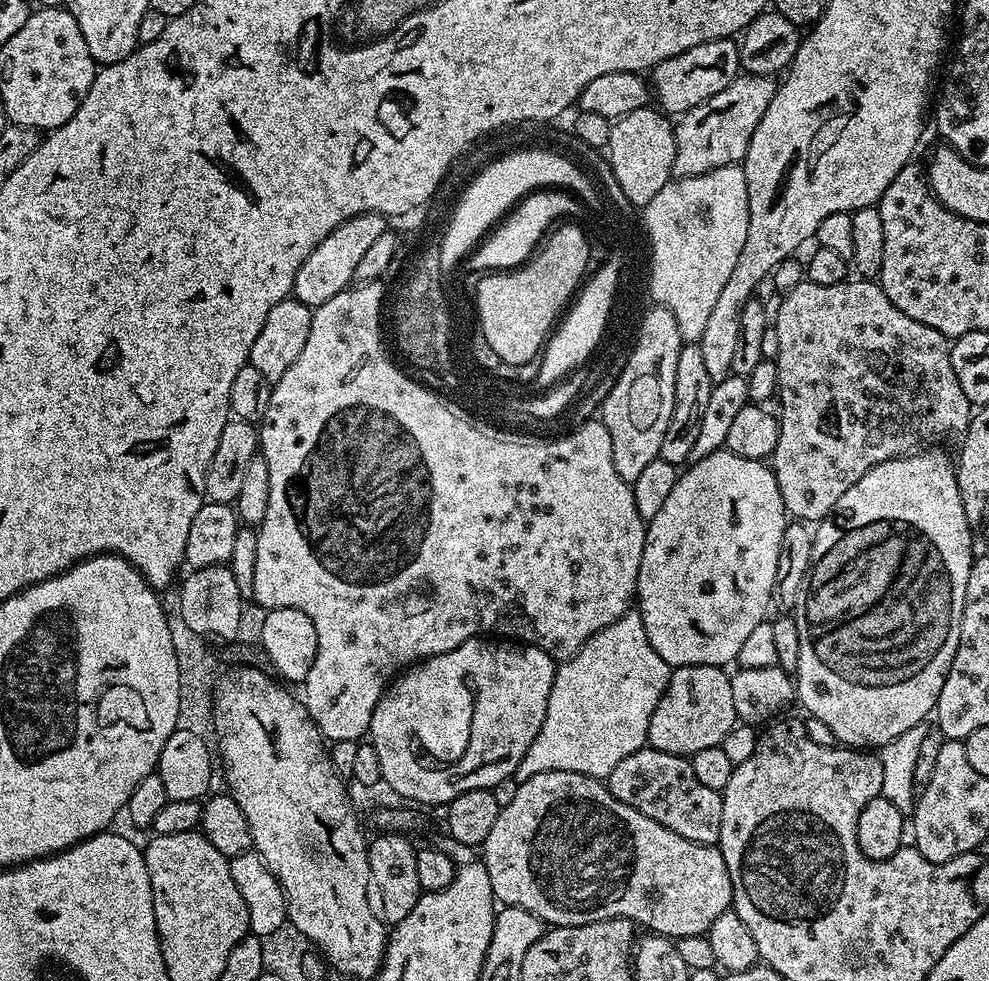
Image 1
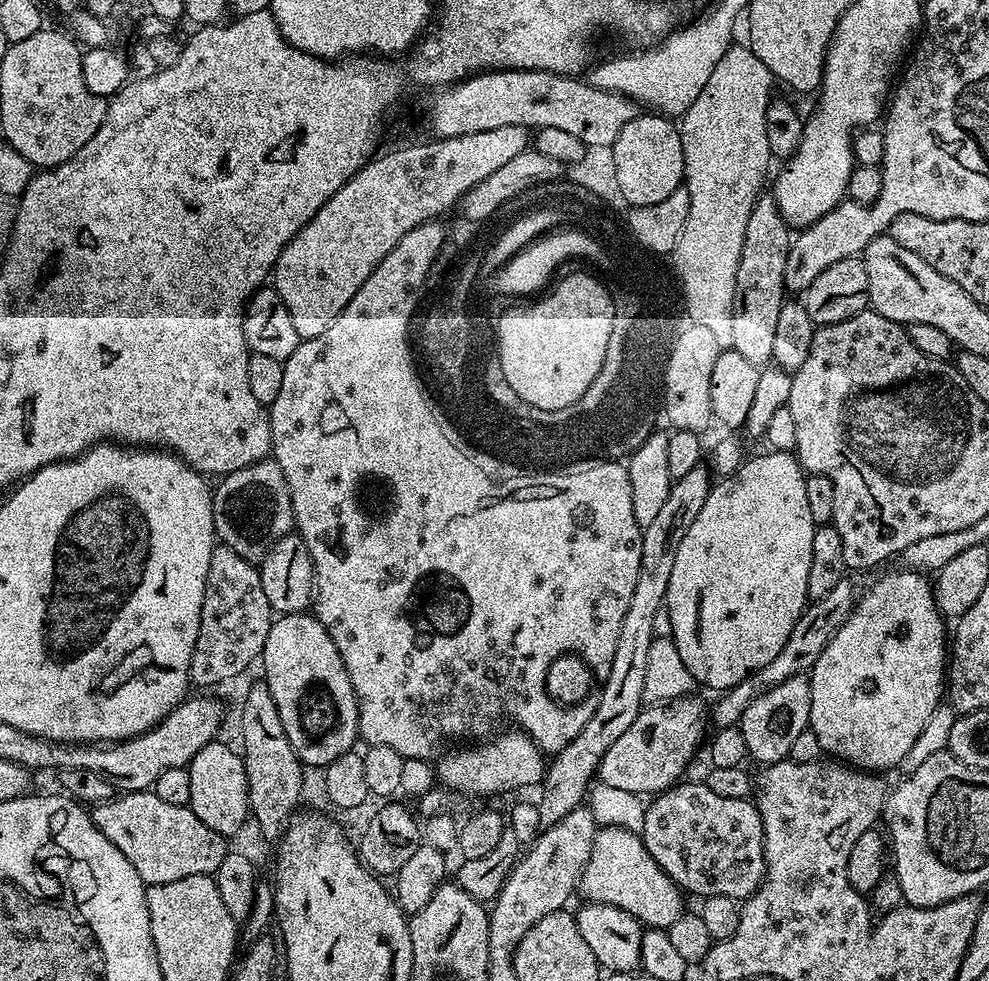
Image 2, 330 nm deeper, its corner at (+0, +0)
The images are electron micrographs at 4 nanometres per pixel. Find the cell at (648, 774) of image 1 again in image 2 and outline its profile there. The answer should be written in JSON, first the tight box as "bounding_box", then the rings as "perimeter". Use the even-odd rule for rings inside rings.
{"bounding_box":[642,782,764,902],"perimeter":[[[677,782],[665,792],[653,795],[647,801],[644,810],[644,830],[642,839],[646,850],[650,850],[650,858],[654,858],[654,862],[658,862],[660,869],[669,876],[677,886],[685,893],[693,892],[696,898],[706,896],[725,896],[737,902],[743,902],[748,897],[754,895],[758,890],[758,886],[764,880],[764,831],[762,830],[762,818],[760,810],[756,807],[751,799],[739,800],[738,798],[721,798],[719,794],[714,794],[714,790],[708,788],[707,783],[700,784],[684,784],[685,782]]]}

